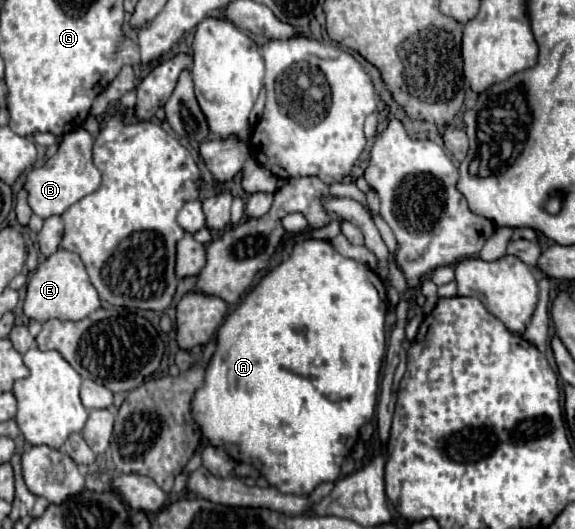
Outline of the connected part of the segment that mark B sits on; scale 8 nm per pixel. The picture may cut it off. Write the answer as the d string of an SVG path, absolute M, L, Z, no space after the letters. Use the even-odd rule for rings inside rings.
M75 129L67 133L57 149L57 153L41 167L33 169L27 175L25 187L29 191L29 205L35 215L39 217L51 217L51 215L61 215L67 207L83 199L85 195L93 193L101 185L101 173L91 161L91 147L93 147L93 135L87 133L85 129Z

